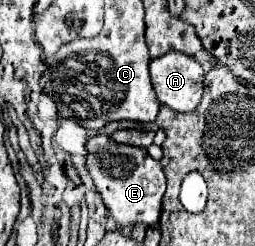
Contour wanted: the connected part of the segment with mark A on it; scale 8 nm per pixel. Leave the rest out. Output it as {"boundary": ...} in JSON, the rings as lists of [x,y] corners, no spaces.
{"boundary":[[[181,52],[153,58],[149,64],[149,76],[161,104],[177,112],[193,112],[199,106],[205,72],[195,58]]]}

